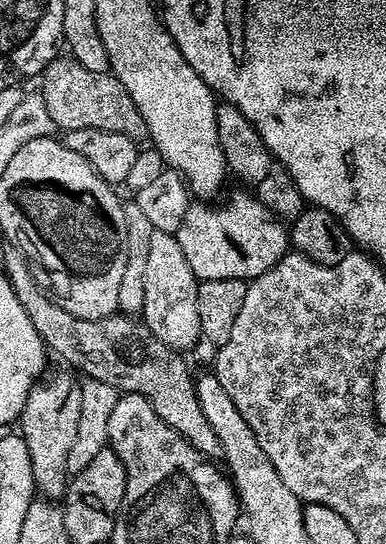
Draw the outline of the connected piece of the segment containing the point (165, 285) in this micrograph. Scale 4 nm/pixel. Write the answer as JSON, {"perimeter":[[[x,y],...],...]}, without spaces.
{"perimeter":[[[153,231],[150,234],[150,247],[146,257],[146,302],[142,322],[166,346],[177,350],[192,348],[201,343],[200,323],[198,322],[198,281],[194,270],[178,246],[174,232]]]}

